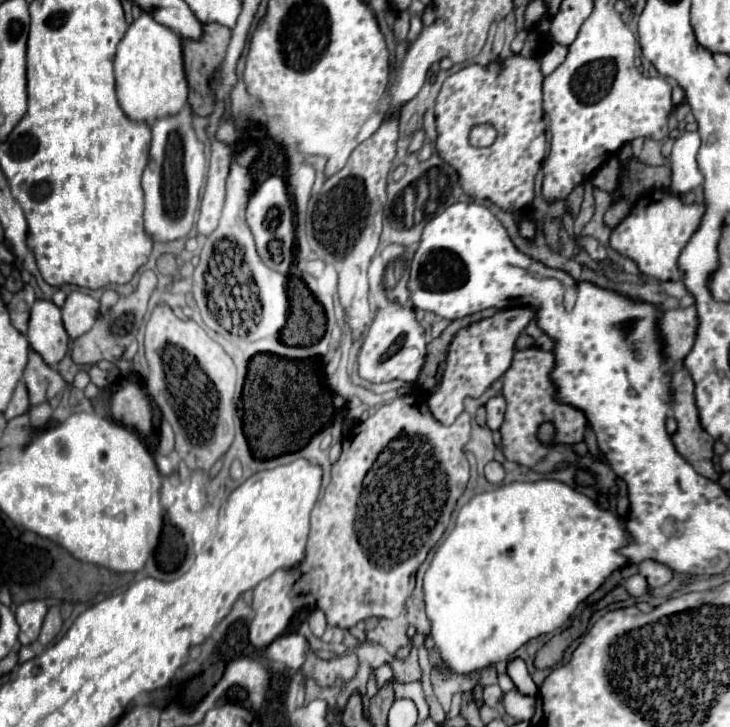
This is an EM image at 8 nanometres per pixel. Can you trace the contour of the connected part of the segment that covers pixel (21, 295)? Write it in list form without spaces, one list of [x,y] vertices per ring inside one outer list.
[[[25,285],[19,293],[13,295],[11,303],[7,305],[9,313],[11,313],[11,323],[21,333],[27,333],[27,321],[29,321],[29,313],[31,313],[33,303],[35,303],[35,291],[31,285]]]

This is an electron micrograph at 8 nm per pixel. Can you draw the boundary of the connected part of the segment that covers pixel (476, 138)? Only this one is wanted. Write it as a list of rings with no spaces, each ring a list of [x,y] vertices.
[[[475,125],[471,129],[473,147],[489,147],[495,141],[495,129],[491,125]]]

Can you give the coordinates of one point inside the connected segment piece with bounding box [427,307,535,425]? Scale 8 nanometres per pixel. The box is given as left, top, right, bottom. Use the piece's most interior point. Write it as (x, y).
(481, 353)

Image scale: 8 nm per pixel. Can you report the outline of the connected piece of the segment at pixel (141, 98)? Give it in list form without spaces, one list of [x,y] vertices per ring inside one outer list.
[[[141,13],[139,19],[135,19],[121,39],[115,54],[115,89],[119,105],[123,113],[133,121],[147,121],[149,125],[155,119],[177,115],[183,105],[187,103],[187,79],[183,73],[183,53],[181,53],[181,37],[173,33],[171,29],[157,23],[151,15]]]

